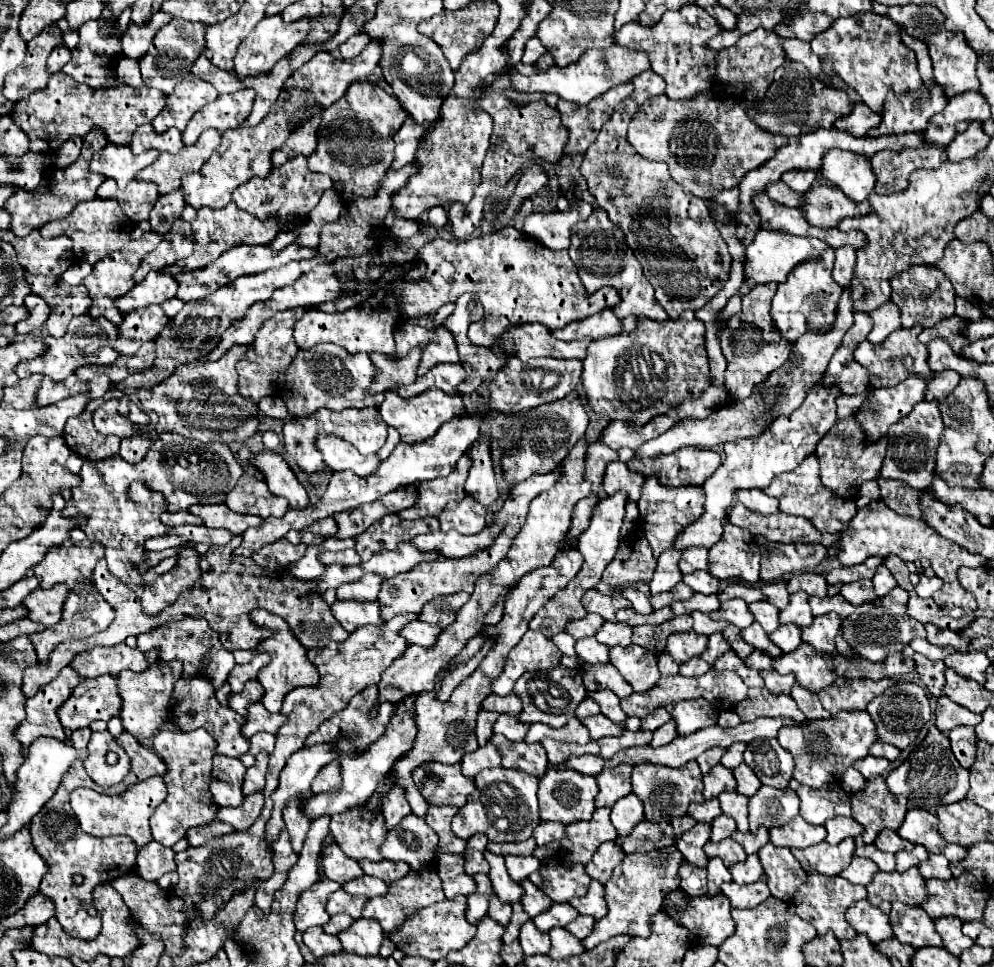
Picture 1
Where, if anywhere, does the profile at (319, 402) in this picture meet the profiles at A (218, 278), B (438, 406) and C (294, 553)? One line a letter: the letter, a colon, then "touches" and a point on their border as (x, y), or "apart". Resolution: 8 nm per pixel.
A: apart
B: touches (382, 401)
C: apart

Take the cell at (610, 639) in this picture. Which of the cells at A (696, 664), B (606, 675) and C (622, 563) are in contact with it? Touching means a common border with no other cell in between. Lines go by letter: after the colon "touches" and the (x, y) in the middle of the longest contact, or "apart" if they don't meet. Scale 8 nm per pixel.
A: apart
B: apart
C: apart

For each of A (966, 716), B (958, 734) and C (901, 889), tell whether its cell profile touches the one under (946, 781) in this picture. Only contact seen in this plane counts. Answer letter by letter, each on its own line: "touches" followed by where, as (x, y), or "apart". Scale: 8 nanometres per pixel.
A: touches (940, 730)
B: touches (954, 754)
C: apart

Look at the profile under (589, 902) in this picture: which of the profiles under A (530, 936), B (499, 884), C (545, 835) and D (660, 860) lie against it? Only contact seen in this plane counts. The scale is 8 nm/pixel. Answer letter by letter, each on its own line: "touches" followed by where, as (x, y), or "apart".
A: apart
B: apart
C: apart
D: touches (605, 904)

